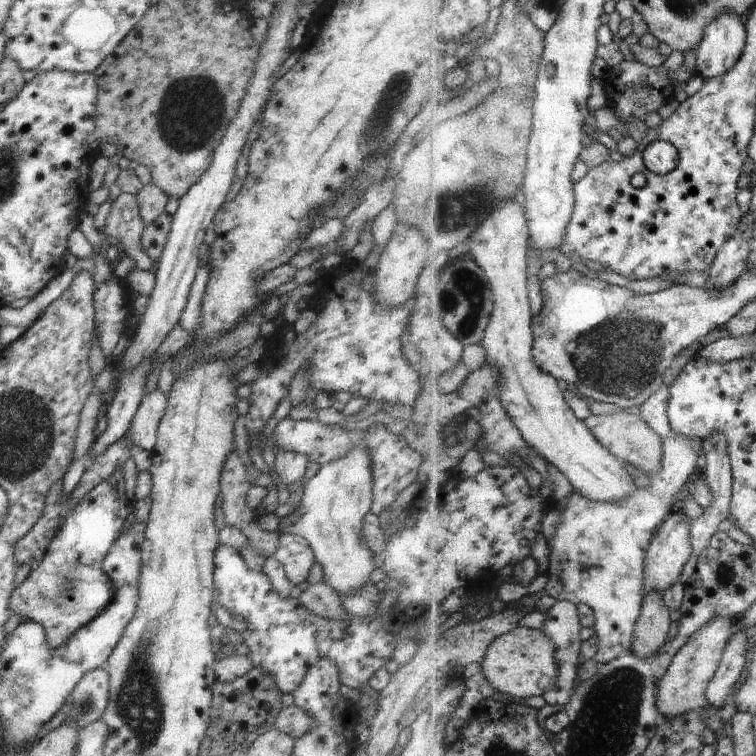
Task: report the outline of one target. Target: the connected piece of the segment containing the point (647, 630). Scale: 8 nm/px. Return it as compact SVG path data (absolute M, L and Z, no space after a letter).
M647 593L632 650L642 658L653 659L672 638L675 626L676 621L670 613L664 593Z

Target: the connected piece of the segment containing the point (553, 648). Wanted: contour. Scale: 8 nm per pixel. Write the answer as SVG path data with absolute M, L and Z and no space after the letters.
M519 626L496 639L482 664L484 672L500 693L514 697L545 696L558 684L561 667L557 659L557 646L544 630Z

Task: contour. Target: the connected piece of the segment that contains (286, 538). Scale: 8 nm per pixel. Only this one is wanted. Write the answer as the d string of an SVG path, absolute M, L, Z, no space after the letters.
M294 533L280 534L274 556L284 567L286 578L292 586L306 580L316 562L308 543Z

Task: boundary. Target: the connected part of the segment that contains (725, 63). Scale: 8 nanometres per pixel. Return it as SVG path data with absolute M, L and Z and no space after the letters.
M726 13L718 20L715 20L710 24L709 28L706 29L705 40L702 41L701 47L696 52L697 73L705 80L720 78L728 74L743 57L747 47L748 35L747 24L742 22L739 14Z

